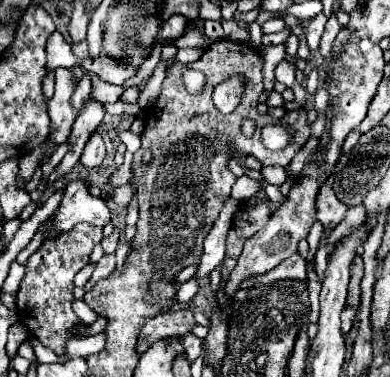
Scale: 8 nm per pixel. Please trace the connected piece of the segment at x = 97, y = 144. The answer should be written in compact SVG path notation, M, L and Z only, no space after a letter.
M95 131L91 135L91 139L87 141L87 147L81 155L81 163L85 167L99 167L105 159L105 141L103 141L103 135L99 131Z

